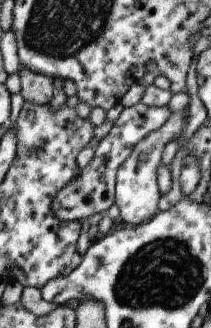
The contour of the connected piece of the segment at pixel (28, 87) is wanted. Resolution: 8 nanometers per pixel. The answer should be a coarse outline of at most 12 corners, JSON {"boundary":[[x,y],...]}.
{"boundary":[[19,66],[25,102],[47,106],[54,81]]}

